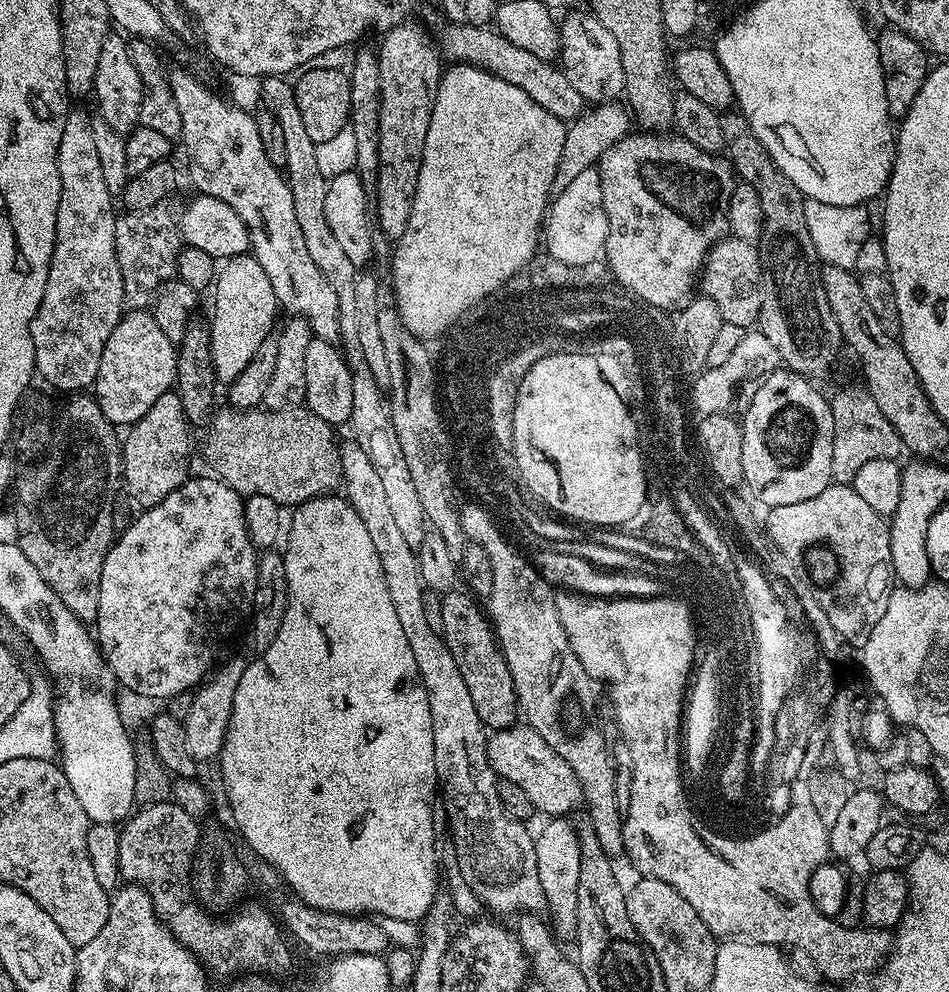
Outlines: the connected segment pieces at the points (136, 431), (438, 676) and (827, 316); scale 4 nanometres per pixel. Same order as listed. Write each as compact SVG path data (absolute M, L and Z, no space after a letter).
M179 391L162 394L138 422L127 429L128 437L122 440L122 484L128 487L132 500L141 509L160 504L174 490L178 490L189 479L188 429L190 423L182 410Z
M348 438L340 444L340 461L343 495L354 506L358 518L362 518L362 526L366 526L370 539L374 541L374 550L378 550L378 562L382 562L390 602L394 602L394 611L398 613L406 642L410 642L414 662L418 662L418 674L430 702L434 766L442 793L442 812L444 804L448 828L452 831L452 848L456 851L454 862L485 909L536 914L545 907L538 866L535 865L536 841L527 832L525 821L515 820L506 806L502 806L502 798L498 798L498 777L487 758L484 723L478 718L478 710L474 710L470 690L466 690L466 681L458 671L454 654L450 654L444 644L444 637L435 633L425 619L422 598L426 589L420 580L417 549L404 541L395 519L390 515L384 487L366 450L362 450L355 439Z
M728 110L720 117L722 134L724 135L724 148L726 149L727 159L730 161L737 177L743 183L752 184L754 190L758 190L758 198L762 198L762 206L764 207L764 235L762 237L762 306L760 307L760 319L758 321L758 330L762 334L766 334L766 338L774 345L774 350L778 350L778 358L781 365L789 372L797 372L799 376L807 376L813 382L820 382L820 379L831 370L836 364L836 359L840 356L840 348L842 352L842 341L840 338L840 327L834 318L834 314L830 310L830 302L826 302L826 290L824 285L820 283L817 265L812 265L813 251L810 242L810 230L806 230L806 214L804 213L805 196L798 190L798 186L794 186L794 182L790 182L790 178L786 178L786 174L782 174L782 170L778 170L778 166L770 158L770 154L762 146L762 142L758 142L756 135L752 133L752 128L748 124L748 120L742 114Z

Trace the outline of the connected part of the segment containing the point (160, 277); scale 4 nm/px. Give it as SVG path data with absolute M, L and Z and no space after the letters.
M125 211L117 219L114 242L116 243L118 270L124 283L124 298L127 307L132 310L144 310L153 303L154 297L160 291L160 285L176 276L176 260L180 257L182 237L177 225L168 216L159 216L159 211L146 212Z

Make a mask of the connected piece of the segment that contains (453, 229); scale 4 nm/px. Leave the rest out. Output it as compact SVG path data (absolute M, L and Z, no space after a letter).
M453 63L443 69L440 85L436 91L436 101L430 114L430 130L426 130L426 146L422 150L422 166L418 170L418 190L414 194L414 206L410 210L410 222L406 222L406 230L400 239L395 241L392 260L392 285L390 291L394 297L394 307L397 312L408 320L406 330L415 335L418 332L440 332L460 308L469 308L472 300L480 300L488 288L496 288L504 276L512 272L524 270L528 263L537 255L538 245L542 240L542 225L546 219L546 209L553 195L552 183L555 172L558 170L559 159L562 158L563 140L566 131L565 121L559 120L554 114L550 114L526 90L518 86L510 86L502 78L498 78L489 72L483 72L473 64Z

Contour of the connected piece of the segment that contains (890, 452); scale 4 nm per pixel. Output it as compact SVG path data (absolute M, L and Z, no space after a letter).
M863 386L844 388L831 393L830 403L834 414L834 458L832 459L832 478L835 483L851 485L854 474L878 458L896 460L902 452L900 436L894 430L890 418L882 414L878 402Z

